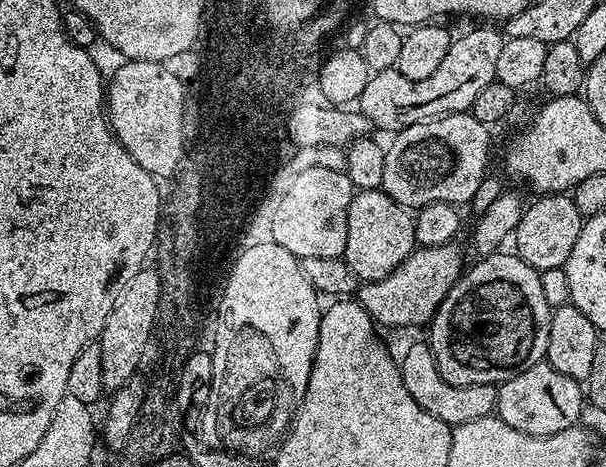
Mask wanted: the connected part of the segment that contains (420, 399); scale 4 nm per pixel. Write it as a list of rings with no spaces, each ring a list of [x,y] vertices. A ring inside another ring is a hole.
[[[426,342],[411,343],[398,360],[401,381],[405,381],[405,389],[409,389],[409,397],[425,409],[425,413],[433,413],[437,421],[445,421],[451,428],[460,427],[469,421],[481,421],[481,417],[495,415],[499,406],[499,388],[489,385],[449,385],[445,377],[437,369],[437,361],[433,357],[430,346]]]

